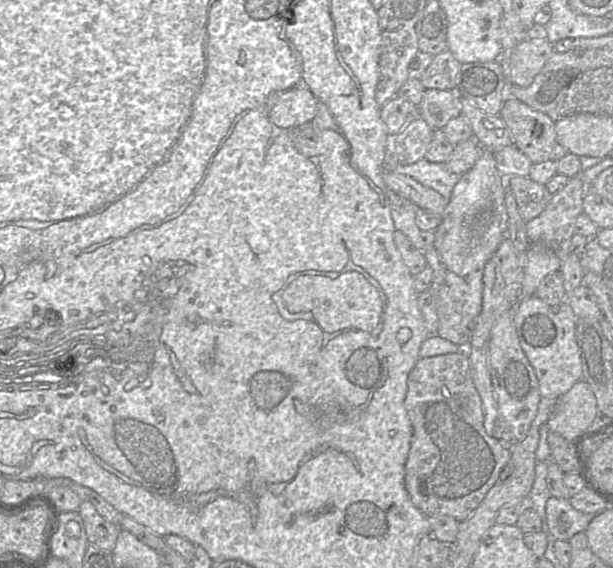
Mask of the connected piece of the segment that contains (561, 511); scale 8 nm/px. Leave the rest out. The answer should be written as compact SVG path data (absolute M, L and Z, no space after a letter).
M551 496L546 503L545 521L556 540L569 542L575 534L585 532L596 515L576 510L568 499Z

